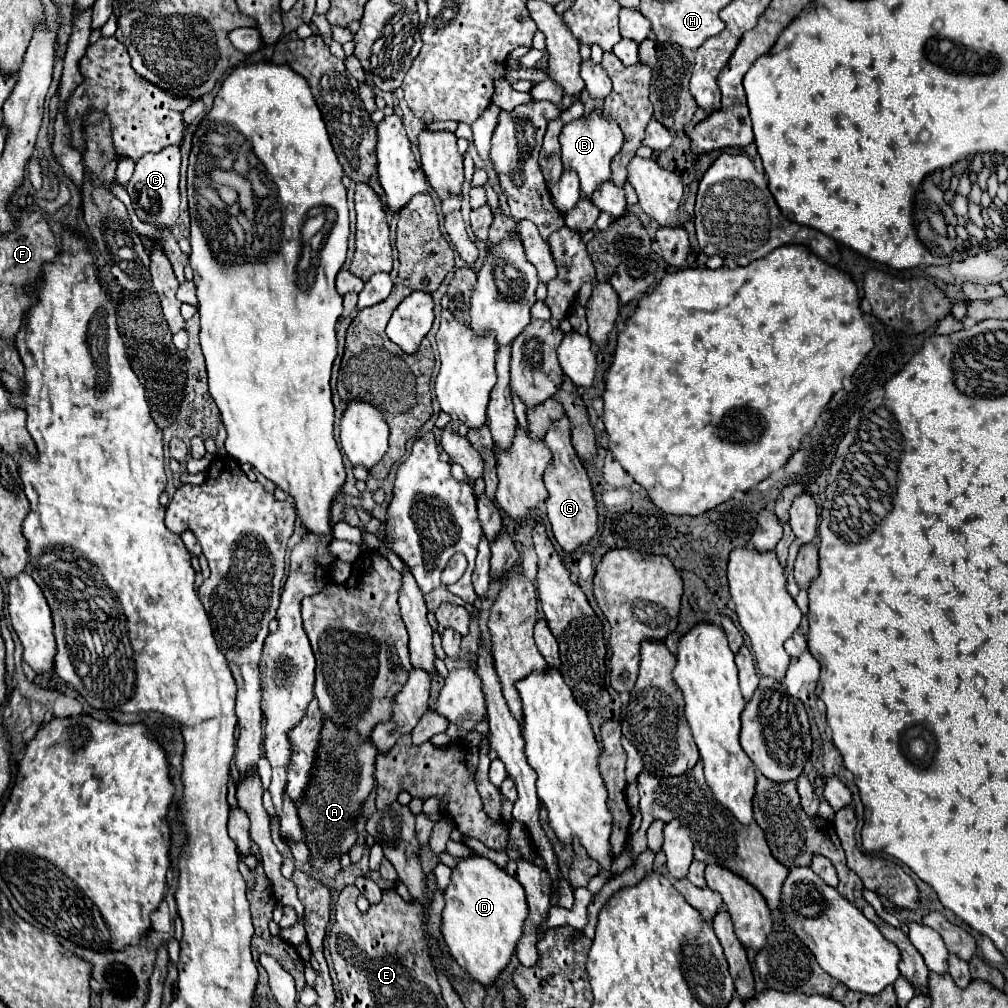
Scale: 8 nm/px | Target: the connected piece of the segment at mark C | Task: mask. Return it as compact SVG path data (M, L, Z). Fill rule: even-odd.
M167 146L157 154L147 154L135 164L135 172L127 182L127 192L131 196L135 214L153 226L171 228L179 218L179 166L181 154L179 146Z

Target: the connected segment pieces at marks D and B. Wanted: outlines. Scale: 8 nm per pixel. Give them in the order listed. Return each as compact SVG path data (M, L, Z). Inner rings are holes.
M467 856L457 862L451 874L451 882L445 888L445 908L443 908L443 922L441 932L445 938L445 944L451 952L451 956L457 960L459 966L463 966L473 978L477 978L483 986L489 986L499 972L507 966L509 958L515 952L517 940L523 932L523 922L527 918L527 902L525 902L525 890L523 886L509 876L503 868L499 868L495 862L491 862L485 856Z
M591 110L591 112L585 112L579 120L565 124L561 130L559 142L561 142L563 166L569 170L575 170L579 174L581 192L585 196L591 196L601 182L607 182L611 178L609 164L623 146L623 132L615 124L615 120L607 120L607 116L603 116L603 112Z

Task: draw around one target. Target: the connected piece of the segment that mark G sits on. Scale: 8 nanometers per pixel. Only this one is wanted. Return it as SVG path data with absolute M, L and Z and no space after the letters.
M563 416L555 424L551 424L551 428L547 430L547 434L543 438L543 442L551 448L551 454L553 454L553 462L549 464L545 478L543 478L547 494L549 494L545 500L547 518L549 518L555 540L567 554L571 554L579 546L587 544L591 540L591 536L595 536L595 532L597 532L595 496L593 496L593 490L589 484L589 476L571 446L571 430L569 428L571 428L571 424Z

